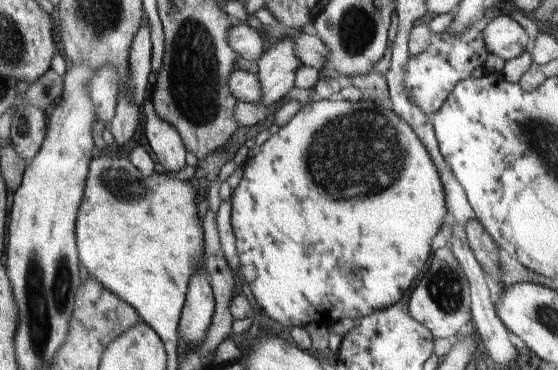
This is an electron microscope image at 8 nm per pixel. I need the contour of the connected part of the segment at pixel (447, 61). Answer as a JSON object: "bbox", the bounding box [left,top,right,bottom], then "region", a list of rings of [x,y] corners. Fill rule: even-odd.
{"bbox":[403,23,488,116],"region":[[[482,23],[466,27],[459,33],[444,31],[432,33],[429,45],[417,55],[410,55],[405,66],[403,87],[410,100],[428,116],[433,115],[444,104],[458,82],[470,78],[472,70],[484,66],[488,58],[482,32]]]}

